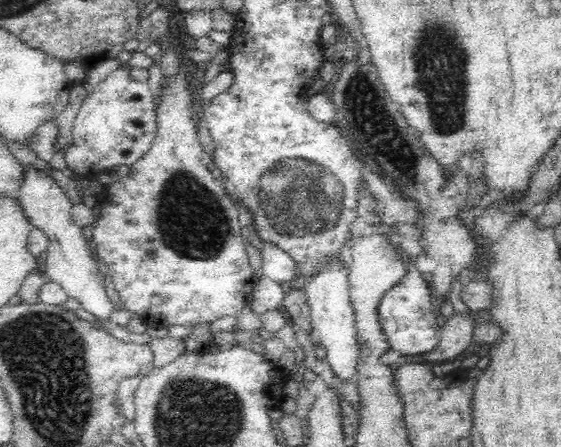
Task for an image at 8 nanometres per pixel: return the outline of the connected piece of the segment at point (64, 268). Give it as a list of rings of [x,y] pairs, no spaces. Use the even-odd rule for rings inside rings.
[[[21,164],[22,181],[17,189],[16,198],[24,210],[27,219],[37,229],[42,229],[48,236],[49,246],[46,253],[45,272],[50,281],[64,288],[67,297],[78,301],[78,305],[90,313],[92,317],[106,321],[114,315],[114,303],[108,298],[103,276],[98,271],[97,262],[92,259],[91,252],[81,232],[81,228],[72,222],[70,210],[72,201],[56,184],[56,180],[48,175],[48,170],[38,169],[34,165]]]

